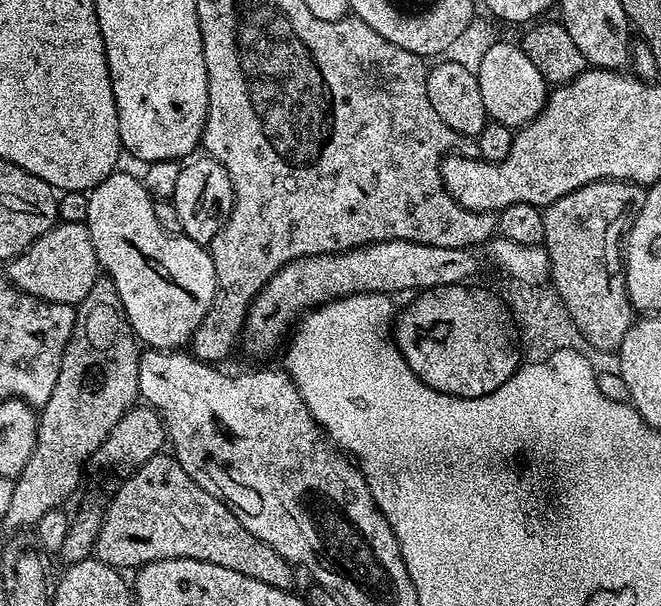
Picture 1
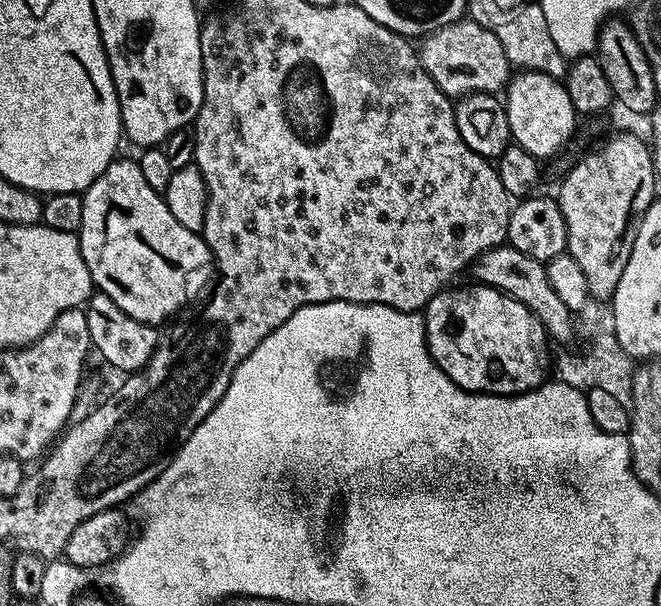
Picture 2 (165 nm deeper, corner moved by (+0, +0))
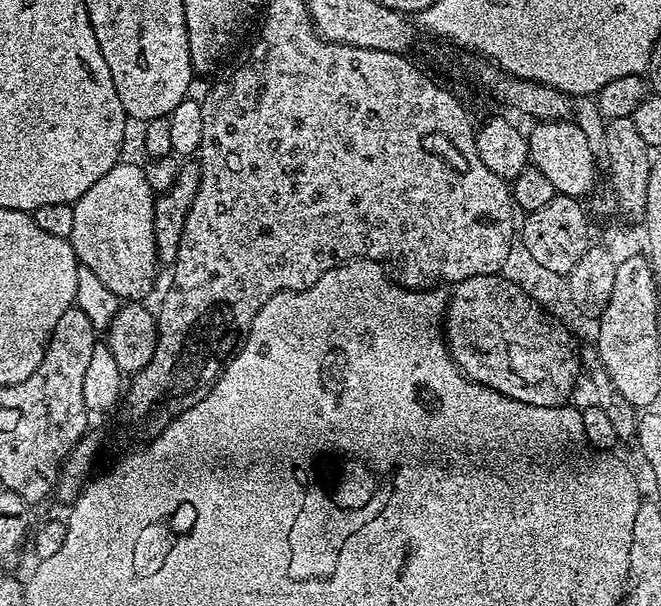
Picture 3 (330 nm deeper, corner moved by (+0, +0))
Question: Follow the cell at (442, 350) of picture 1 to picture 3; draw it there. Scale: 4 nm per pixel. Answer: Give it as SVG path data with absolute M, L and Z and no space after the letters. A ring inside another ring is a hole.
M499 275L460 280L451 292L442 313L442 332L452 361L469 380L530 406L558 408L569 403L578 379L578 348L576 352L571 334L552 317L555 315L540 308L521 285L511 284Z

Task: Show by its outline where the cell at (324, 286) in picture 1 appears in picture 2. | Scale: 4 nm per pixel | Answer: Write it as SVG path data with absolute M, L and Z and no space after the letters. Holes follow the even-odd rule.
M503 244L483 252L471 265L471 272L479 285L496 288L504 295L522 302L526 310L530 310L542 322L542 326L548 331L553 341L571 338L574 314L550 286L547 267L541 261L514 250L512 245Z

